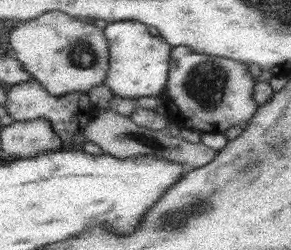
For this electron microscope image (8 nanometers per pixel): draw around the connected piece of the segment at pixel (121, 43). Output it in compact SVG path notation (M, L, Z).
M123 21L123 23L111 23L104 28L106 36L110 41L109 51L110 59L110 73L106 79L107 85L114 96L121 96L126 98L139 99L142 97L151 97L156 95L165 94L166 85L170 78L170 65L173 47L167 40L163 39L160 35L151 35L149 27L145 23L139 21Z

